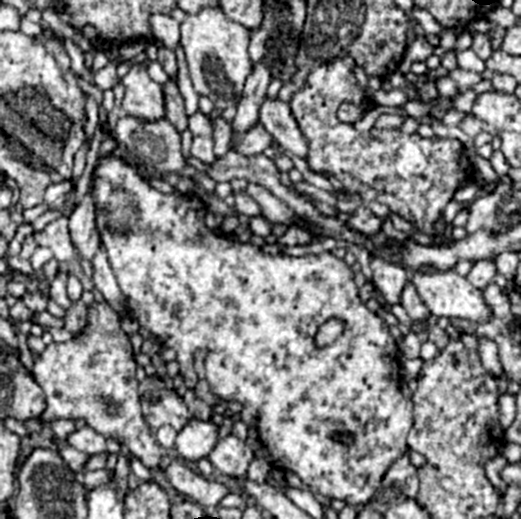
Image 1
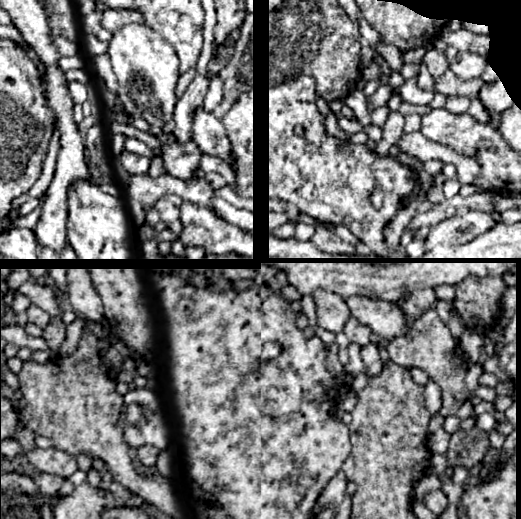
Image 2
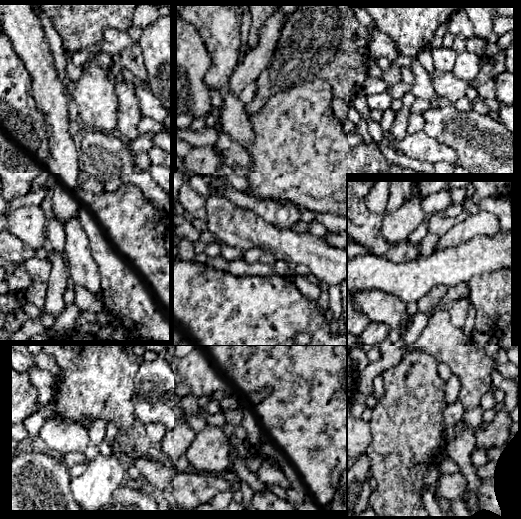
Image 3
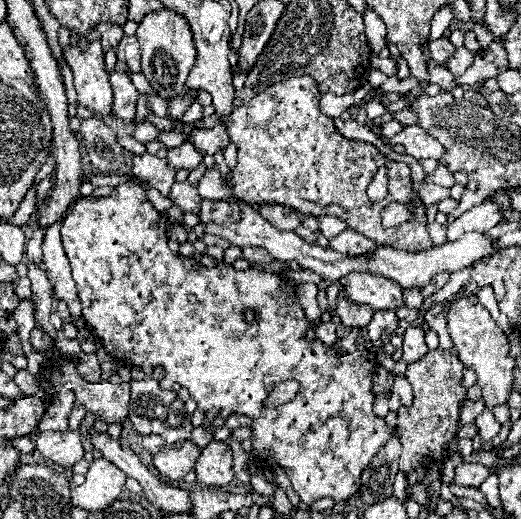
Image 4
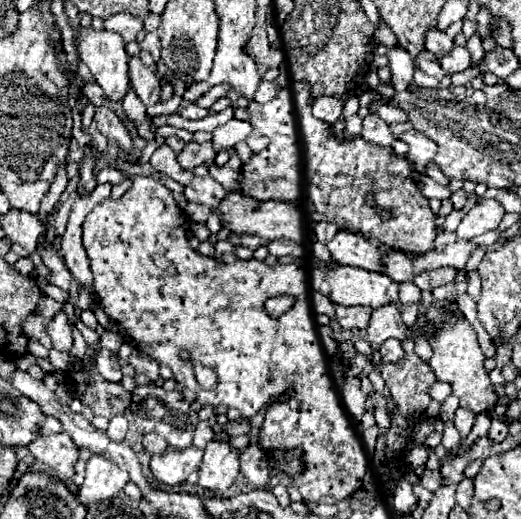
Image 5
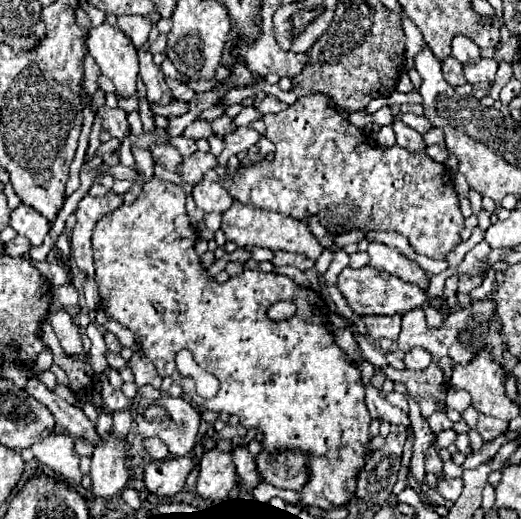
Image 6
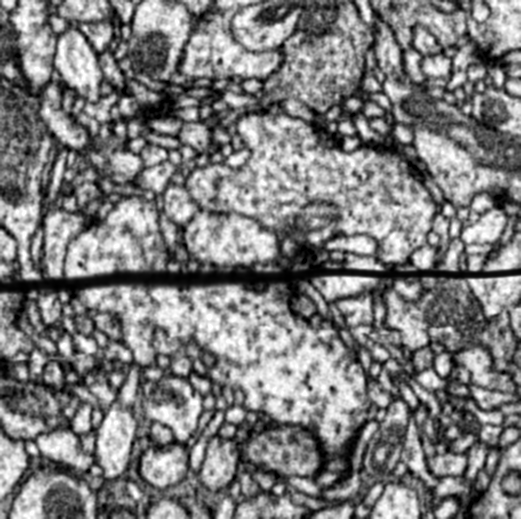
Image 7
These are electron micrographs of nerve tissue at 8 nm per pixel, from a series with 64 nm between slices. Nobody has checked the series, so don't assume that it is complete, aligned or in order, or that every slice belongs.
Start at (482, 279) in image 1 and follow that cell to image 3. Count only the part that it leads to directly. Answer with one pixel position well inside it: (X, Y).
(430, 301)

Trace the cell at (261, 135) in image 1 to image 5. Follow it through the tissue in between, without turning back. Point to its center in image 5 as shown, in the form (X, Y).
(194, 154)

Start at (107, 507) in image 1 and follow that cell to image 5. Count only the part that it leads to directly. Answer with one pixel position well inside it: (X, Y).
(104, 480)

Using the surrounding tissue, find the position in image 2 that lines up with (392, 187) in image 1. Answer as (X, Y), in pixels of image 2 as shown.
(345, 207)

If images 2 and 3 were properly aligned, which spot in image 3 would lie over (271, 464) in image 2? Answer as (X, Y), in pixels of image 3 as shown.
(299, 447)

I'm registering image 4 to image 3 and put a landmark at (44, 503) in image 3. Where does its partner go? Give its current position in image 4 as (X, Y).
(44, 510)

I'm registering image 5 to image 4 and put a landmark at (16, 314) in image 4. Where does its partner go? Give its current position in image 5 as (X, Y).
(35, 309)

